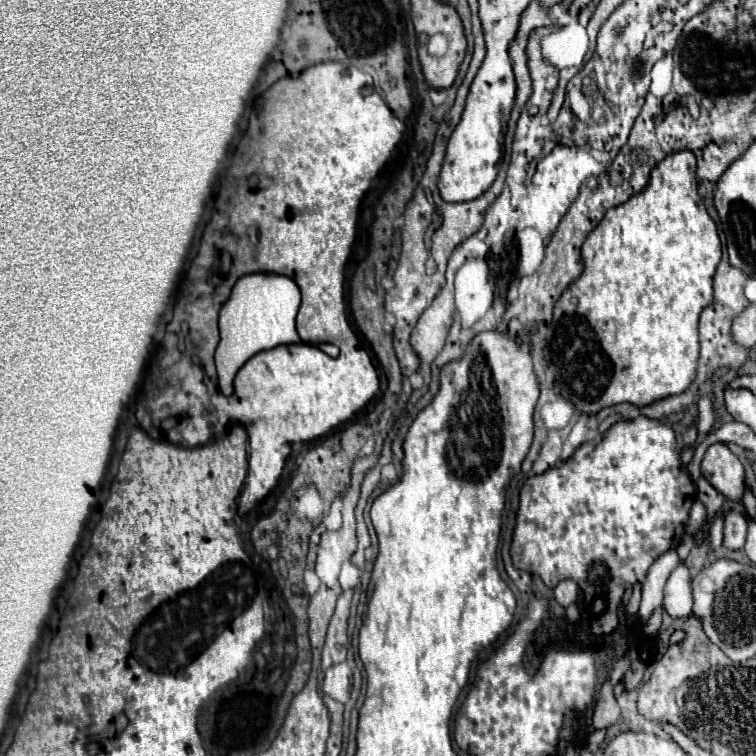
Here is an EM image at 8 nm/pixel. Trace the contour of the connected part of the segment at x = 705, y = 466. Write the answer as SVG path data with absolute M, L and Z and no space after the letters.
M714 443L706 449L700 463L702 477L724 497L740 501L744 493L744 467L726 443Z

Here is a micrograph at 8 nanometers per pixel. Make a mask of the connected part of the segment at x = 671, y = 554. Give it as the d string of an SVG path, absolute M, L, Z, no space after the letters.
M672 549L672 551L666 551L664 555L660 555L660 559L656 559L656 563L652 563L652 567L648 569L648 575L642 583L642 603L640 603L640 611L638 611L638 615L642 619L648 619L652 615L652 611L662 605L664 585L668 581L668 575L672 573L672 569L676 569L676 563L680 563L680 559L678 559L678 553Z

